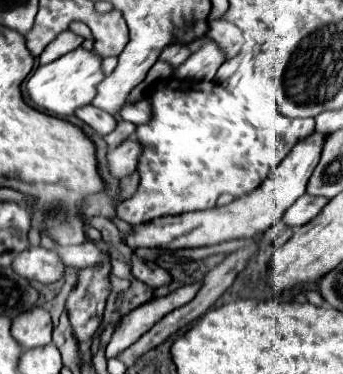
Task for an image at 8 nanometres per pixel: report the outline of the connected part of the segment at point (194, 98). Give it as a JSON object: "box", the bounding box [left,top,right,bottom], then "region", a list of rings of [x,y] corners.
{"box":[117,78,315,226],"region":[[[167,78],[167,80],[161,80],[159,84],[153,86],[149,98],[151,98],[151,120],[147,124],[137,126],[135,134],[131,136],[131,138],[135,138],[143,146],[143,152],[139,156],[139,166],[137,166],[137,172],[139,172],[139,178],[141,178],[139,180],[139,188],[137,188],[137,192],[129,200],[125,200],[125,202],[121,202],[117,206],[117,216],[121,220],[125,220],[127,224],[131,224],[131,226],[143,224],[143,222],[151,222],[153,218],[167,216],[167,214],[183,214],[183,212],[195,212],[195,210],[209,210],[209,208],[215,206],[217,198],[221,194],[225,194],[225,192],[233,194],[235,198],[239,198],[243,194],[255,190],[269,176],[269,172],[291,152],[291,148],[295,146],[297,140],[303,140],[303,138],[307,138],[307,136],[311,136],[315,132],[315,120],[313,118],[287,118],[287,116],[279,114],[279,110],[277,110],[277,106],[273,102],[265,104],[263,114],[257,112],[257,110],[249,112],[247,106],[237,104],[237,100],[227,90],[223,90],[221,84],[217,84],[217,82],[207,82],[207,80],[203,80],[203,82],[189,82],[189,80],[179,80],[179,78]]]}

